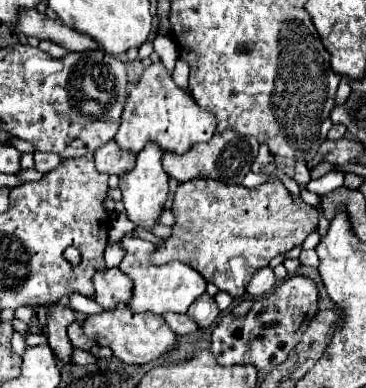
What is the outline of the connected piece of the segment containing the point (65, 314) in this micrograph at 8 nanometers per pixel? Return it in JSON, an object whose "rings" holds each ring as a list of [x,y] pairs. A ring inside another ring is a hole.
{"rings":[[[51,306],[47,318],[47,340],[53,348],[53,354],[61,360],[61,364],[73,364],[73,344],[67,338],[67,326],[75,322],[75,312],[65,306]]]}

